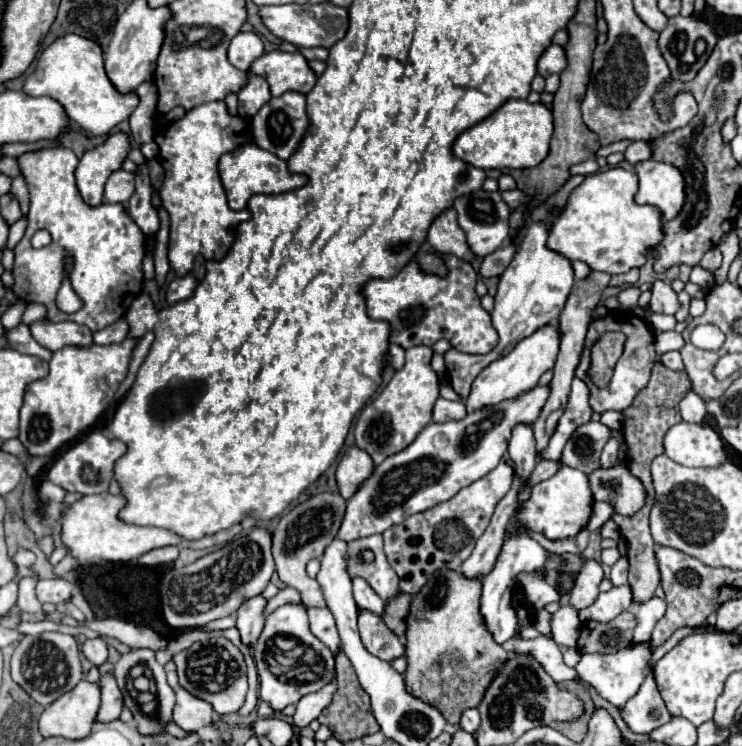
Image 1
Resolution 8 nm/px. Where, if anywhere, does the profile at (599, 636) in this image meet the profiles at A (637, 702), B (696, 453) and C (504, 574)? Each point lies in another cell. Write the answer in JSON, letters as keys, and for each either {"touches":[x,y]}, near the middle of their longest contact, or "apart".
{"A":"apart","B":"apart","C":"apart"}

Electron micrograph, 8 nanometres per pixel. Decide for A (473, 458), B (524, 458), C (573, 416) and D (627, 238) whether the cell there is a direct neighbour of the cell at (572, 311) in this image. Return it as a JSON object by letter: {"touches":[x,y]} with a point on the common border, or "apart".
{"A":{"touches":[543,405]},"B":{"touches":[534,437]},"C":{"touches":[560,416]},"D":{"touches":[602,271]}}

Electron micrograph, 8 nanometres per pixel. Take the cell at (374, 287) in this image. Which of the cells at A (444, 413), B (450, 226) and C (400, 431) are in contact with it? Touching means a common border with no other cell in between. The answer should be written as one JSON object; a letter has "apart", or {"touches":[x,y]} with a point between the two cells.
{"A":"apart","B":{"touches":[458,257]},"C":{"touches":[419,345]}}

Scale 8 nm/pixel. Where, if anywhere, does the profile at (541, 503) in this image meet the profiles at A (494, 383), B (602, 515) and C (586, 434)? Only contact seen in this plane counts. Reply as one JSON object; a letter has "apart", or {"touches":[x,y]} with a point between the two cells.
{"A":"apart","B":{"touches":[590,514]},"C":{"touches":[573,467]}}

